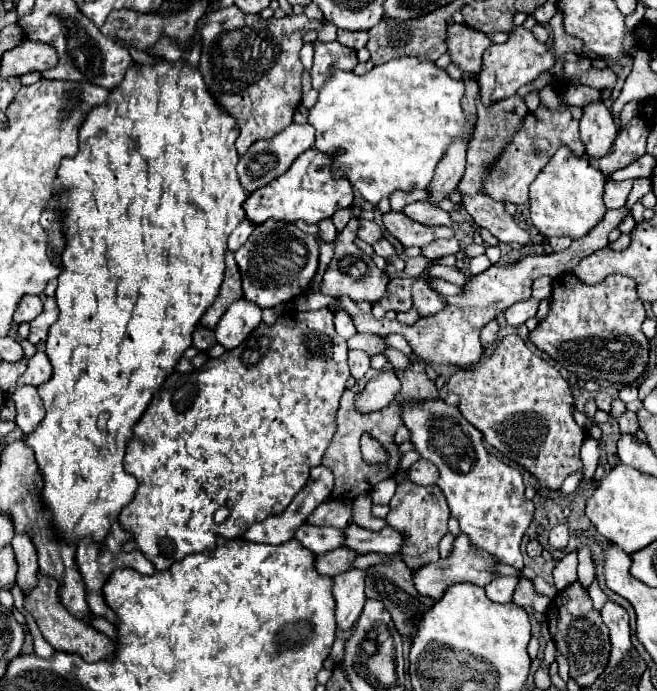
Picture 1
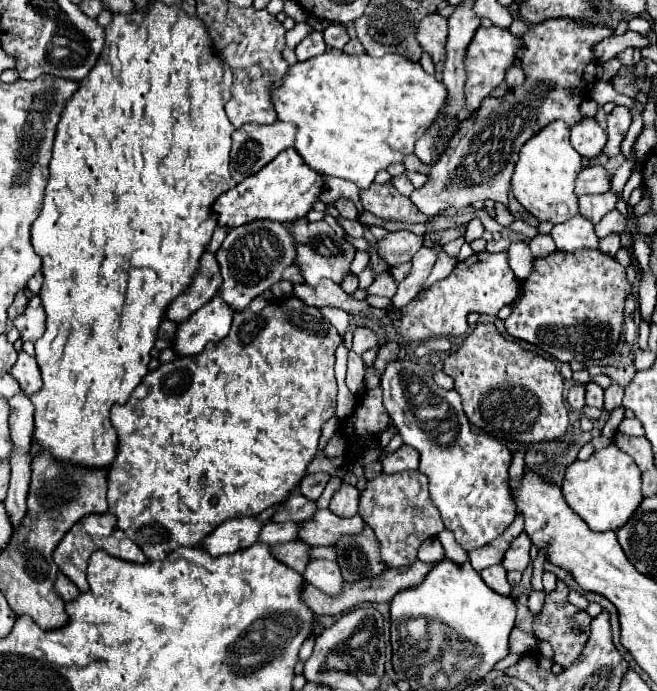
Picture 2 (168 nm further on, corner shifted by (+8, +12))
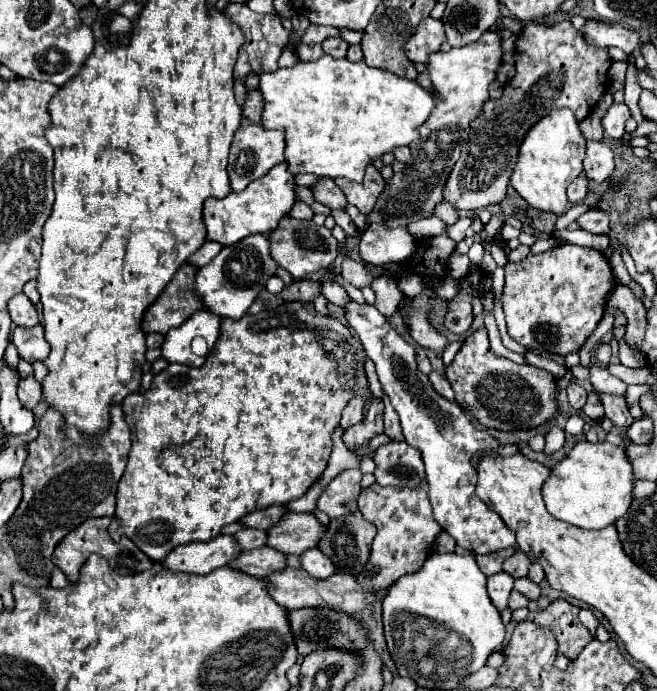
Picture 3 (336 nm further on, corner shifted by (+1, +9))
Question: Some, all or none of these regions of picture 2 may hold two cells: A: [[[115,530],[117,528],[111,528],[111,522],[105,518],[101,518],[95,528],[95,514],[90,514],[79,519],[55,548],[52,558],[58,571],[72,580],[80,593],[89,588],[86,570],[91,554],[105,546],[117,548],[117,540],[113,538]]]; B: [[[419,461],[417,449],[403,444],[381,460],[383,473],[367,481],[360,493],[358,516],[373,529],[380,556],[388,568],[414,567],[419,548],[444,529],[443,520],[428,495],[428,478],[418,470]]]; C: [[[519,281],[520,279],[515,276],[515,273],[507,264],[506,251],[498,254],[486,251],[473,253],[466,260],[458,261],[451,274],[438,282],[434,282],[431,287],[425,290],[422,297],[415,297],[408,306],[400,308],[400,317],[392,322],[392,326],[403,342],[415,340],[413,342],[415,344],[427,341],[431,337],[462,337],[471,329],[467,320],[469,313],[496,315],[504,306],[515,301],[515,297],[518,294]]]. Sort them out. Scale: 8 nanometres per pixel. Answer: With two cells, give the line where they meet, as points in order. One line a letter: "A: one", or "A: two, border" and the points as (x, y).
A: one
B: two, border (417, 469), (400, 471), (383, 473)
C: one

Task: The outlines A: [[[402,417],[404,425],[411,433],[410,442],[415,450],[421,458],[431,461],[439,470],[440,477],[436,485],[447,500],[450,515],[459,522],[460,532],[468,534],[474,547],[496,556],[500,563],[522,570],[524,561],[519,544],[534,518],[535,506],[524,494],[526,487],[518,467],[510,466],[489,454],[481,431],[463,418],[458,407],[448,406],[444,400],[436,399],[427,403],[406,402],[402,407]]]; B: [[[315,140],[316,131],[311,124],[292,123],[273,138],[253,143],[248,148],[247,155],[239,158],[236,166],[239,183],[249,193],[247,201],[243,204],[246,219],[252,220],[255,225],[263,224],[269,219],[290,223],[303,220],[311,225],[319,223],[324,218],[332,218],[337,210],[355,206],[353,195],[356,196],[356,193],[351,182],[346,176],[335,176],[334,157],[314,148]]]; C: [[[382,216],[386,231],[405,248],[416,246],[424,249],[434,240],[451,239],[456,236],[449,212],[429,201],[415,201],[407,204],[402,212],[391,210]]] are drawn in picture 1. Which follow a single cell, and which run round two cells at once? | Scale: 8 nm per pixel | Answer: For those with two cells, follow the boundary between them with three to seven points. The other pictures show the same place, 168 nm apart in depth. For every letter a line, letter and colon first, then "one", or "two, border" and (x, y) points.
A: one
B: two, border (313, 147), (311, 146), (306, 149), (277, 178), (258, 187), (249, 194)
C: two, border (402, 210), (409, 217), (424, 225), (446, 225), (451, 228)

